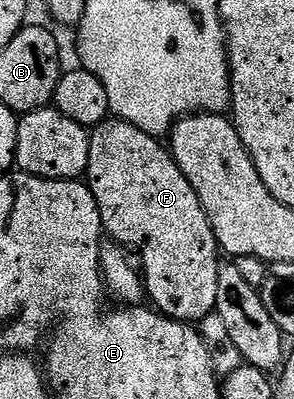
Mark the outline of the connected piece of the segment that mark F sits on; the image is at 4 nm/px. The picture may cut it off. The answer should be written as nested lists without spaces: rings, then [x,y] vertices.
[[[108,118],[89,132],[89,162],[85,183],[101,210],[103,231],[116,245],[143,244],[141,275],[150,303],[172,320],[202,322],[212,315],[217,302],[217,274],[221,267],[221,249],[209,218],[189,182],[181,174],[170,151],[158,139],[124,120]]]

